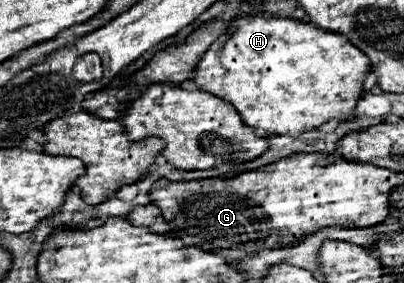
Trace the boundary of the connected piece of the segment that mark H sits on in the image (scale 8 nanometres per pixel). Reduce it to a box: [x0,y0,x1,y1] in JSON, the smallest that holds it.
[194,17,372,137]

